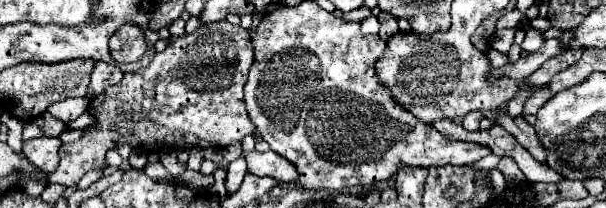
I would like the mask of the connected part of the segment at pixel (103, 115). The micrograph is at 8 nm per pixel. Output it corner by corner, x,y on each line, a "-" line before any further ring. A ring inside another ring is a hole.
218,21
210,25
198,27
190,35
170,37
168,47
162,53
156,53
148,67
138,69
136,73
126,73
120,85
112,85
108,93
94,97
90,101
88,113
96,117
96,127
86,127
86,133
76,143
62,143
60,147
60,163
58,169
46,175
48,183
62,183
62,185
76,185
82,175
90,169
106,167
106,151
130,145
130,147
200,147
210,145
224,149
232,141
242,141
244,135
254,135
256,127
252,125
246,109
244,109
244,95
242,89
248,79
250,65
254,63
250,35
244,27
232,25
228,21

